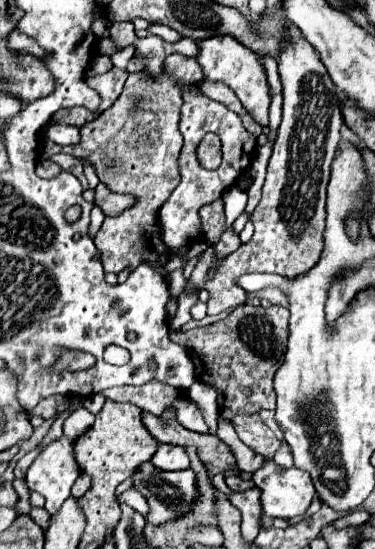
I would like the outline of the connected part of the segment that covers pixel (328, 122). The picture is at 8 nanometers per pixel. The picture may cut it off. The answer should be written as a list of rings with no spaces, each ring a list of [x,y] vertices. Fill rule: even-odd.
[[[289,25],[289,35],[291,43],[279,53],[277,61],[283,83],[283,121],[267,165],[263,197],[251,215],[255,233],[249,243],[243,243],[237,251],[219,261],[213,245],[209,245],[199,255],[191,273],[191,281],[197,287],[205,287],[211,295],[207,315],[219,315],[247,303],[247,293],[237,285],[237,277],[247,273],[279,273],[295,277],[309,271],[323,251],[325,189],[329,183],[329,167],[341,139],[341,99],[325,65],[295,25]],[[213,263],[219,265],[213,277],[209,277]]]

